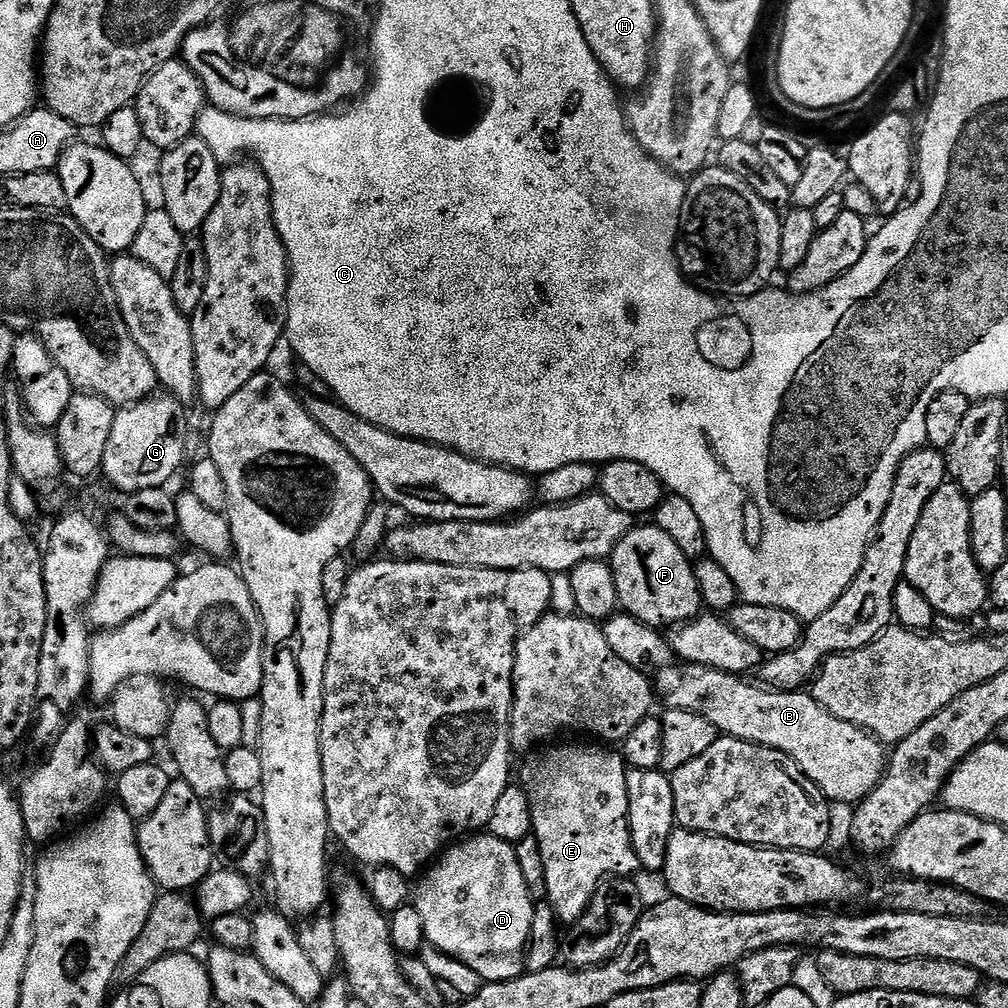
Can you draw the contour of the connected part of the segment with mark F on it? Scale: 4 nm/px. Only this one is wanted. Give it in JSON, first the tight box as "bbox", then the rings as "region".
{"bbox":[610,522,704,630],"region":[[[648,522],[645,528],[633,526],[613,550],[610,563],[614,574],[614,586],[618,586],[620,608],[627,615],[638,618],[643,624],[657,630],[664,630],[667,624],[679,626],[701,615],[704,599],[698,590],[698,578],[693,561],[688,560],[686,554],[682,554],[677,544],[667,534],[662,534],[662,530],[657,528],[655,523]]]}

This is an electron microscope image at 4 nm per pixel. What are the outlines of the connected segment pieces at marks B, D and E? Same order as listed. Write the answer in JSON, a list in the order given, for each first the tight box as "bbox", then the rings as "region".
[{"bbox":[654,664,886,806],"region":[[[701,664],[672,667],[665,667],[657,675],[661,676],[655,677],[654,680],[655,691],[659,699],[660,696],[664,699],[665,709],[677,708],[702,714],[702,718],[714,722],[716,729],[725,736],[733,736],[751,744],[761,744],[786,754],[791,760],[798,762],[802,774],[806,774],[806,778],[810,778],[817,784],[829,802],[855,806],[861,800],[865,800],[884,779],[886,775],[885,745],[871,732],[866,732],[850,722],[842,722],[842,718],[834,718],[834,714],[826,711],[807,691],[778,692],[771,687],[755,688],[754,685],[747,684],[747,679],[732,676],[728,672],[719,672]]]},{"bbox":[414,834,534,982],"region":[[[491,834],[469,835],[453,843],[419,880],[414,903],[422,914],[427,943],[458,957],[485,982],[524,975],[534,901],[526,890],[513,845]]]},{"bbox":[518,742,641,926],"region":[[[588,742],[592,744],[564,744],[561,748],[548,748],[533,751],[524,760],[524,765],[519,765],[518,776],[520,772],[519,783],[522,785],[525,794],[528,795],[530,802],[530,810],[532,811],[532,830],[536,837],[536,841],[540,843],[542,850],[542,866],[546,866],[546,886],[548,887],[547,903],[552,905],[552,909],[556,911],[557,921],[561,925],[571,926],[584,917],[592,904],[592,899],[596,896],[596,891],[605,883],[607,872],[617,872],[617,877],[628,878],[633,874],[641,871],[638,862],[638,854],[634,854],[634,846],[630,838],[630,826],[628,825],[628,791],[626,790],[626,782],[628,781],[629,769],[626,767],[626,761],[619,751],[611,752],[611,747],[601,746],[596,742]]]}]

